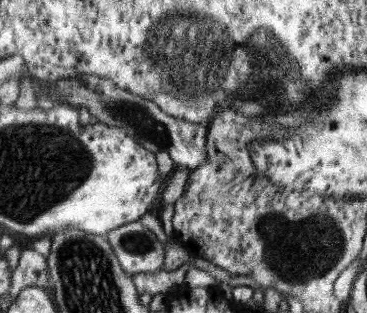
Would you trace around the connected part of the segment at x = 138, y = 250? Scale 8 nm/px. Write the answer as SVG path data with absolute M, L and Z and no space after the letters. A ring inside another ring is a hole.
M135 221L118 227L106 237L122 267L129 274L153 273L164 268L166 247L141 222Z

